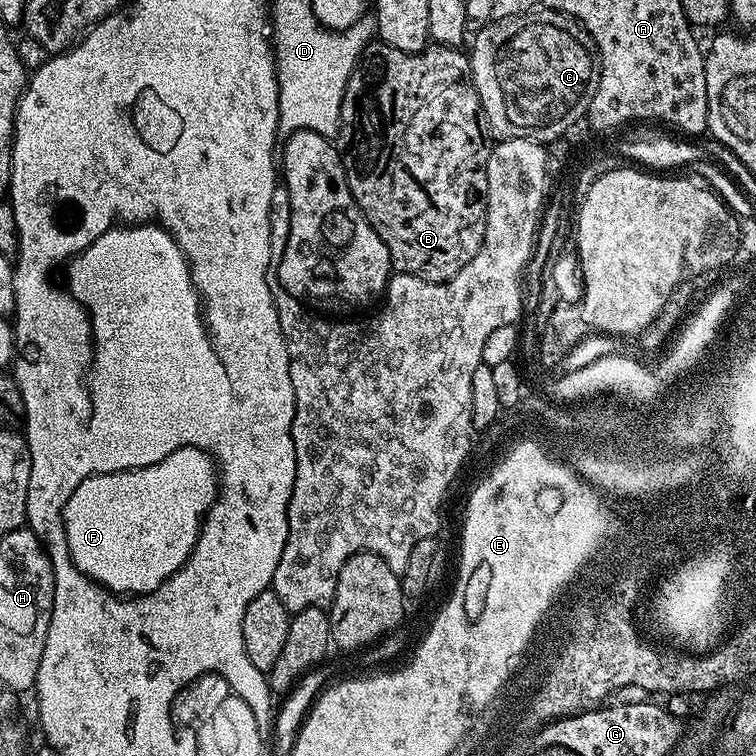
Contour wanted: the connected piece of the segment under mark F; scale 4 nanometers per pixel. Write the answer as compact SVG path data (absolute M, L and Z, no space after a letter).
M193 444L174 449L170 454L166 454L166 458L162 458L150 466L128 468L124 472L107 472L106 474L86 478L76 487L74 494L70 494L70 498L64 507L64 534L70 558L74 562L74 566L78 566L78 570L82 574L86 574L89 580L95 580L96 583L101 584L109 592L123 594L124 596L144 596L147 592L158 590L158 586L162 586L162 582L169 580L190 558L190 554L196 545L196 539L200 537L200 525L204 515L207 514L216 501L217 491L218 469L216 461L207 452L202 451L201 448L195 448Z

